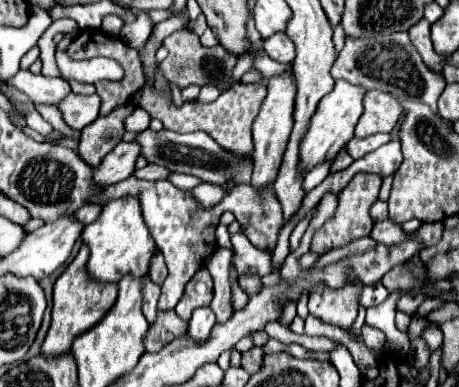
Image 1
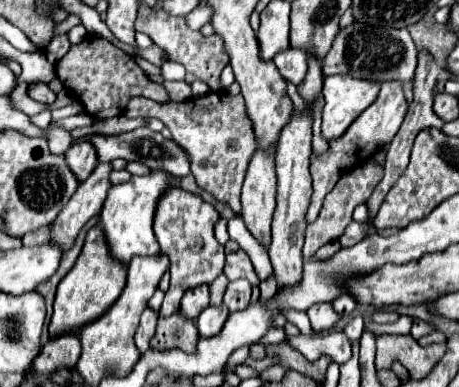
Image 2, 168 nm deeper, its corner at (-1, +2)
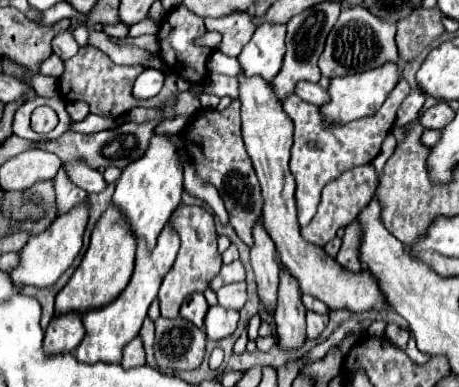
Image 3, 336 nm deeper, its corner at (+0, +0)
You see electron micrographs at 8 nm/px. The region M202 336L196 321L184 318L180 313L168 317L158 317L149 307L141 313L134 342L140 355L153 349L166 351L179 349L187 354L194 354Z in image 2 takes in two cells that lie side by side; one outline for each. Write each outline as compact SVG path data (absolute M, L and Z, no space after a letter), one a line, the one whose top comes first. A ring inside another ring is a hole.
M149 307L141 313L140 324L134 336L135 346L140 355L144 355L147 350L150 350L150 340L155 335L157 322L158 313L153 312Z
M180 313L158 317L155 335L150 340L150 349L166 351L179 349L194 354L202 336L196 321L184 318Z

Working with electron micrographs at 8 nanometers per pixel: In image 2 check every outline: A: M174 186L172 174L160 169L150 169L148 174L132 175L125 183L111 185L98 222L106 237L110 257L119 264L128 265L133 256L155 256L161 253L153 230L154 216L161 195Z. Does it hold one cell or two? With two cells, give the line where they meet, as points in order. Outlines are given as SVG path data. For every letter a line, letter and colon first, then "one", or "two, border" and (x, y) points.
A: one

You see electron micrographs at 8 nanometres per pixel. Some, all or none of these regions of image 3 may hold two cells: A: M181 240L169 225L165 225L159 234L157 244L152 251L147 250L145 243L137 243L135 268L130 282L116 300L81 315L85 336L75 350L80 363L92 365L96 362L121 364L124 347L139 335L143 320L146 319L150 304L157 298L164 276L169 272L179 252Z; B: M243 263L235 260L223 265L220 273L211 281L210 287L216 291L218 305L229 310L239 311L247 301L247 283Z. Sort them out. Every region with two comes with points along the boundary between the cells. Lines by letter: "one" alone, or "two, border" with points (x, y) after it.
A: one
B: two, border (244, 281), (225, 283), (216, 291)

